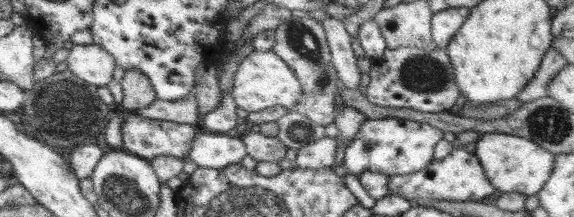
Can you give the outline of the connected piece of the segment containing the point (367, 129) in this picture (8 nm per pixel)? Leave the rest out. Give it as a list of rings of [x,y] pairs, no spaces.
[[[400,118],[367,119],[358,135],[346,146],[343,166],[347,173],[360,175],[374,171],[387,176],[404,176],[420,171],[433,160],[434,147],[444,132],[429,123]]]

